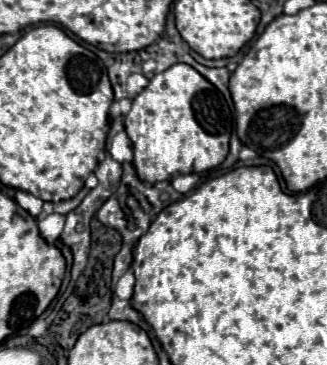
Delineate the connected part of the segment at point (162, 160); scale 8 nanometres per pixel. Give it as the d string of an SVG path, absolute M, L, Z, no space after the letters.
M177 63L163 73L157 73L149 85L133 99L131 111L125 117L125 131L133 143L133 167L137 171L137 177L151 185L159 181L171 181L177 175L205 173L219 167L229 153L231 129L233 119L225 97L203 75L185 63Z

